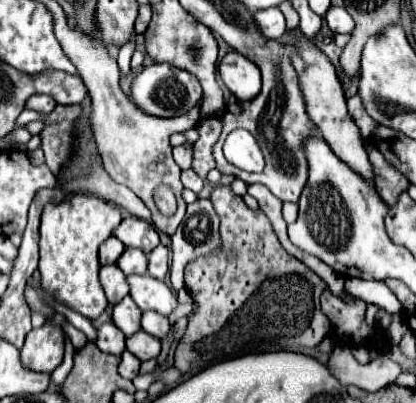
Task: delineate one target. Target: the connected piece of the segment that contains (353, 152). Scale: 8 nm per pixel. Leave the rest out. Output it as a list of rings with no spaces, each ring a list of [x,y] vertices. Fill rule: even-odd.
[[[303,38],[295,44],[295,54],[291,58],[293,58],[293,66],[295,66],[295,70],[299,74],[299,80],[301,80],[301,90],[303,90],[305,104],[307,104],[307,114],[313,120],[313,124],[321,130],[323,140],[329,144],[329,148],[335,152],[335,156],[339,160],[343,160],[351,170],[355,170],[365,182],[375,184],[373,166],[371,166],[369,156],[365,152],[359,128],[355,126],[353,118],[347,112],[343,88],[341,88],[341,82],[335,74],[333,64],[329,62],[329,58],[315,44],[311,44]]]

